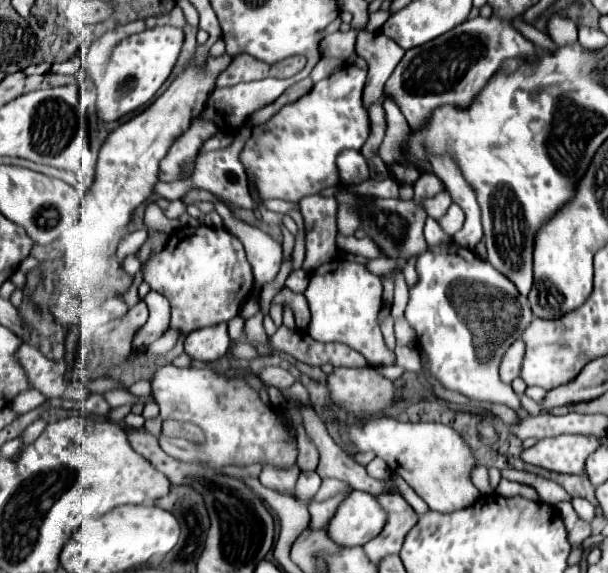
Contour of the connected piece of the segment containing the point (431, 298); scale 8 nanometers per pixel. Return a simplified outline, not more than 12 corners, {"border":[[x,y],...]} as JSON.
{"border":[[453,241],[415,267],[405,319],[425,371],[505,403],[497,373],[531,323],[491,263]]}

